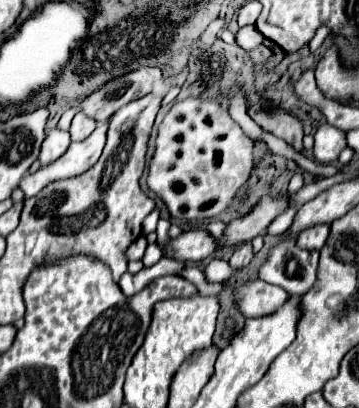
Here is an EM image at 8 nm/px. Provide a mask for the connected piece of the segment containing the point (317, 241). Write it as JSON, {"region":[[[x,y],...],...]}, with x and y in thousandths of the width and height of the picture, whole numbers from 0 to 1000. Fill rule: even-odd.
{"region":[[[911,549],[872,554],[872,559],[855,559],[844,574],[833,574],[827,603],[855,608],[855,613],[894,613],[911,578],[916,578],[916,554]]]}

